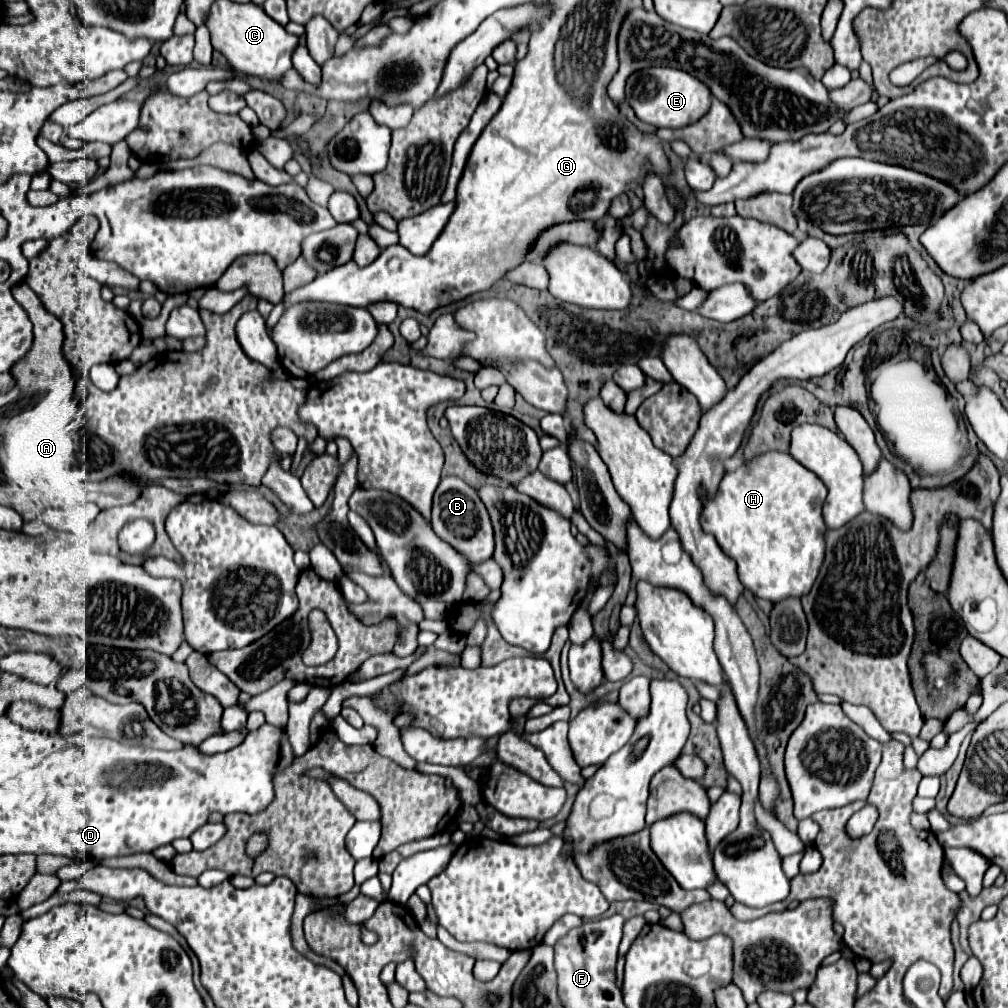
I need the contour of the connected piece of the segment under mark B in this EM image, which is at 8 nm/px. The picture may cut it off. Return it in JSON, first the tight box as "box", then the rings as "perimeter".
{"box":[432,476,494,564],"perimeter":[[[456,476],[442,478],[442,482],[434,494],[432,528],[442,540],[446,540],[458,552],[462,552],[472,564],[480,564],[480,562],[492,558],[494,530],[492,530],[492,522],[488,518],[488,510],[486,510],[484,502],[480,502],[478,492]]]}

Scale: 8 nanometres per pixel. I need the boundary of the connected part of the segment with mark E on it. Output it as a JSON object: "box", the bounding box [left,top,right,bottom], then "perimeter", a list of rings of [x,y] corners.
{"box":[626,66,710,128],"perimeter":[[[650,66],[630,74],[626,80],[626,102],[632,106],[636,116],[656,128],[684,128],[700,120],[710,108],[710,90],[700,80],[692,78],[684,70]]]}

